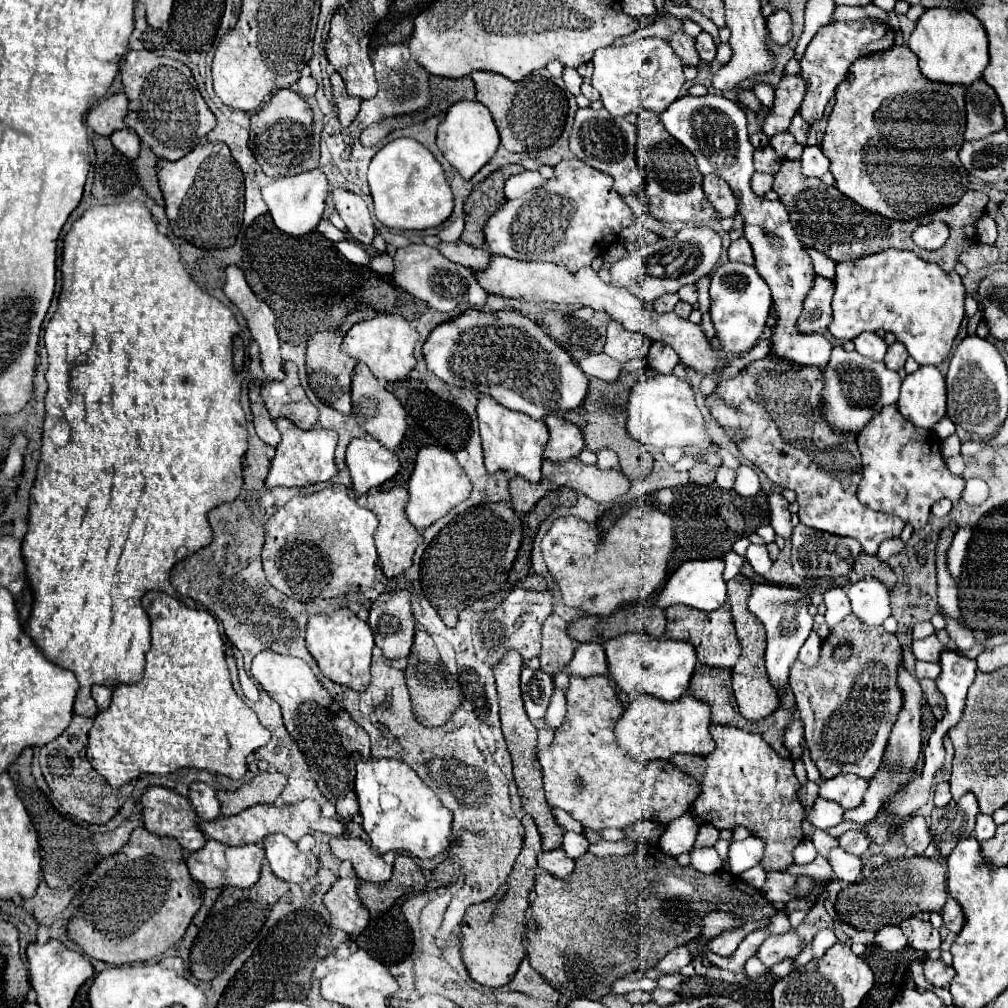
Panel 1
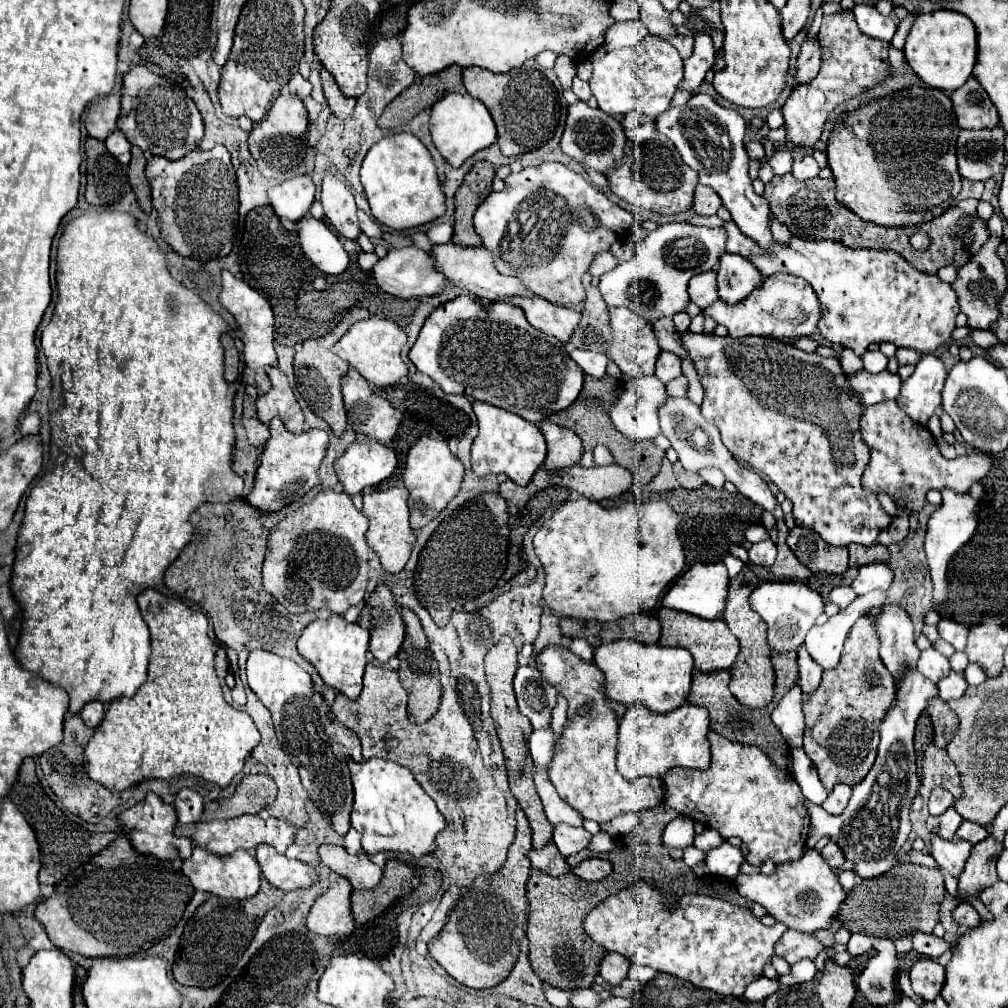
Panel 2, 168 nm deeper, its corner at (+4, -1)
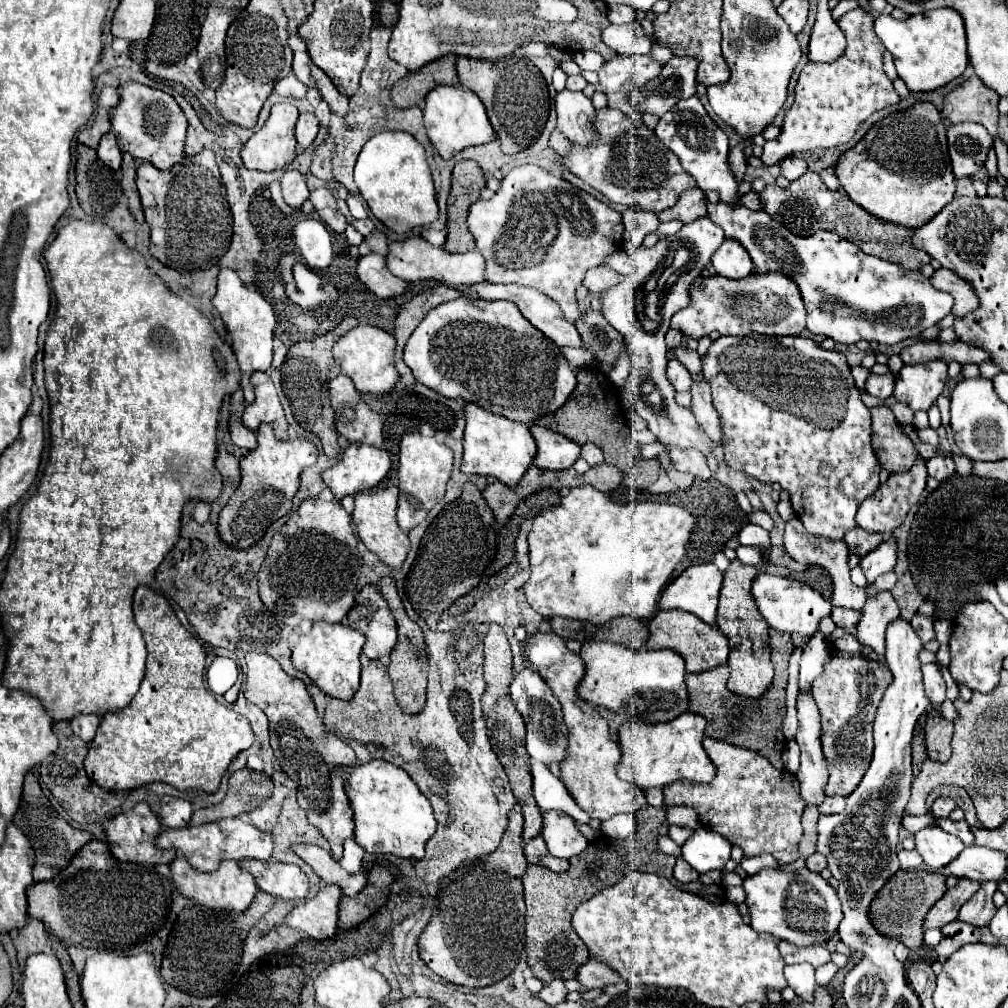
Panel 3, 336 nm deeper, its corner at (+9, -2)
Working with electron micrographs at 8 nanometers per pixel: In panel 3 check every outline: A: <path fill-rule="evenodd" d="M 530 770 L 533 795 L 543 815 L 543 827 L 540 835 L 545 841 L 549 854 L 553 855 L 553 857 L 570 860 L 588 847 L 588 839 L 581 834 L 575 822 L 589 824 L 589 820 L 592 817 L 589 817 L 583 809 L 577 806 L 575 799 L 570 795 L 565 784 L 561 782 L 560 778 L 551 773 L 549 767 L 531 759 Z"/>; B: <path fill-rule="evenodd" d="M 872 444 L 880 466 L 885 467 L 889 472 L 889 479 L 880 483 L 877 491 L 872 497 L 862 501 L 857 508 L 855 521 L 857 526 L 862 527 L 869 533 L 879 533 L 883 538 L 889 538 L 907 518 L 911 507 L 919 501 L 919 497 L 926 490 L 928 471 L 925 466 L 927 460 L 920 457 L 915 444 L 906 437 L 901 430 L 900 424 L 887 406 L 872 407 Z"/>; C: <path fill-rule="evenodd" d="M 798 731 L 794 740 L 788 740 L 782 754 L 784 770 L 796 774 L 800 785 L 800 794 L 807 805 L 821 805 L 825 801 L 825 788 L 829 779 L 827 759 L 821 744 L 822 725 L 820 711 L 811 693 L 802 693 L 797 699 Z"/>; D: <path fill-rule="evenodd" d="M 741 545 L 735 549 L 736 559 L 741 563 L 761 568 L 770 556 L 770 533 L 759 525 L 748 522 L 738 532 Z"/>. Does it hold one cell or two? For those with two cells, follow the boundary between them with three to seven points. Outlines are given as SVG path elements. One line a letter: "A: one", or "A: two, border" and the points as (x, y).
A: two, border (542, 812), (549, 809), (563, 810), (575, 821)
B: two, border (919, 456), (907, 470), (890, 472)
C: two, border (794, 740), (799, 747), (799, 767), (796, 773)
D: two, border (741, 545), (757, 547), (765, 558)

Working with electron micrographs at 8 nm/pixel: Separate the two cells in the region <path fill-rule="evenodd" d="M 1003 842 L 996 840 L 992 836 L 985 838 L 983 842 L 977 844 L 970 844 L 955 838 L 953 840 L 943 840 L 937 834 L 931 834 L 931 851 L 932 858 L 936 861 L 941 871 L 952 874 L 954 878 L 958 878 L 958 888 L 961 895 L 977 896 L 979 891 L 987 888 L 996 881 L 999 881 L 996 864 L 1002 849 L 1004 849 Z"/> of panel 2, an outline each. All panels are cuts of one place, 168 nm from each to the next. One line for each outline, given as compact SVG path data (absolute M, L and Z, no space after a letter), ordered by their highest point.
M931 834L929 850L932 858L944 874L949 873L954 878L959 879L964 867L966 867L966 861L970 857L972 844L961 840L961 838L943 840L937 834Z
M992 836L972 845L970 857L958 881L961 895L976 897L979 891L999 881L996 864L1004 848L1003 842Z

